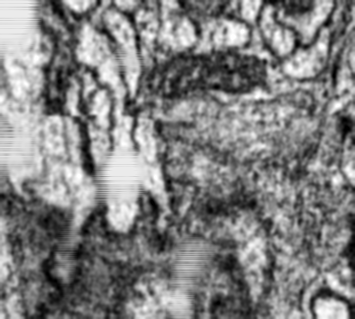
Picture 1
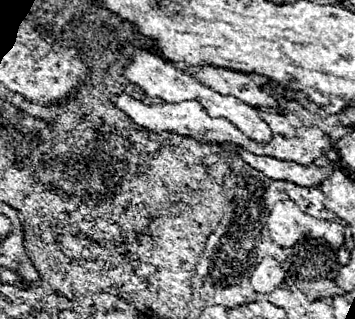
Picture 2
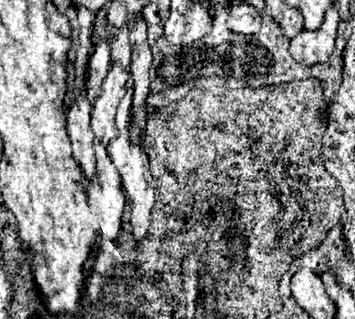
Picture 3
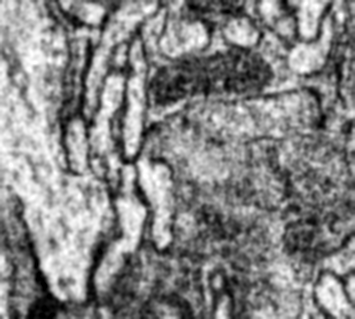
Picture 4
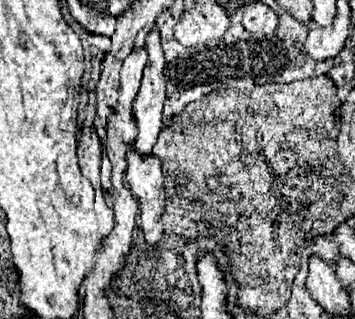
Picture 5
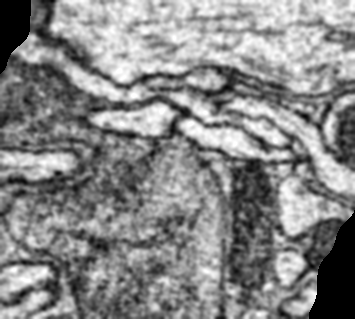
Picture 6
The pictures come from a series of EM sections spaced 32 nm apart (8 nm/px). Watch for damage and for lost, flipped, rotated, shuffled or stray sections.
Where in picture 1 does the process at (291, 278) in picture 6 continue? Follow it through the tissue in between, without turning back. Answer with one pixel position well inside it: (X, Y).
(232, 34)

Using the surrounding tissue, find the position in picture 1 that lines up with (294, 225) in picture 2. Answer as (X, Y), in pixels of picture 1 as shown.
(178, 28)

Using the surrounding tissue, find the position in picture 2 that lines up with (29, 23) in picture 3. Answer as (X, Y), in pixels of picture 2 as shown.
(349, 81)

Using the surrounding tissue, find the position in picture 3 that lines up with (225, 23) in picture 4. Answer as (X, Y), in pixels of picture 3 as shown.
(230, 10)

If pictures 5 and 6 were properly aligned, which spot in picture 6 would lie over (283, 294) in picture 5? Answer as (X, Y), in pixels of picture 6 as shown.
(14, 232)

